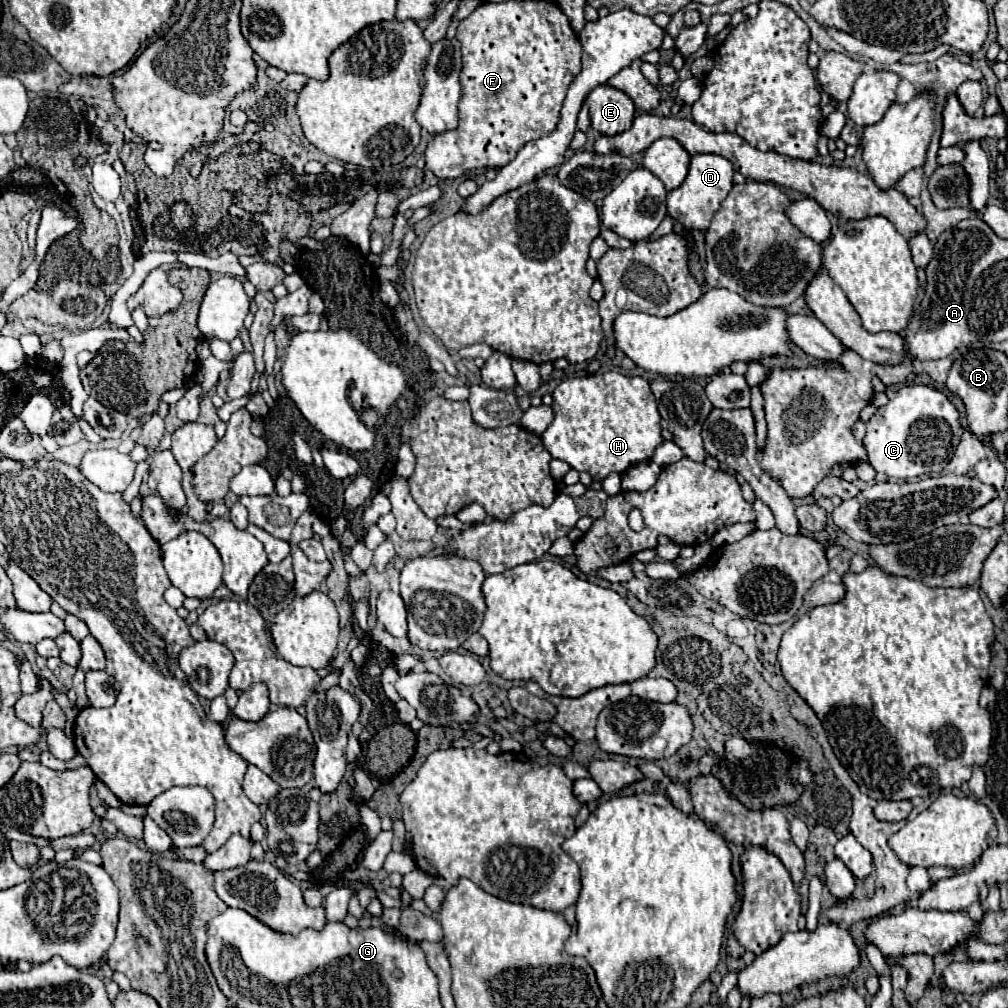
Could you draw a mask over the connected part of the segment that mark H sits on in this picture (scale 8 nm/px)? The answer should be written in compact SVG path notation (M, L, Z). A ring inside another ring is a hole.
M618 371L594 373L586 377L564 379L552 393L554 421L542 433L542 443L554 459L570 463L576 471L586 471L594 479L606 479L610 473L622 475L628 467L646 461L654 455L654 449L662 443L658 403L652 395L650 383L642 377L628 377Z

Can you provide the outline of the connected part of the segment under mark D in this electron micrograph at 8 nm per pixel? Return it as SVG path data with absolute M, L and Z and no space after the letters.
M710 153L692 155L688 177L678 189L670 191L666 197L668 215L672 219L678 219L690 231L706 231L714 213L720 209L720 203L726 199L728 191L732 189L732 175L734 175L734 169L728 159L720 155L710 155Z

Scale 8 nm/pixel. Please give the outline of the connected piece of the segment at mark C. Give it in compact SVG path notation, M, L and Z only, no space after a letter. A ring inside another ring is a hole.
M902 385L866 423L862 443L868 453L868 463L892 479L942 473L954 451L952 425L960 425L958 411L944 393L926 385Z

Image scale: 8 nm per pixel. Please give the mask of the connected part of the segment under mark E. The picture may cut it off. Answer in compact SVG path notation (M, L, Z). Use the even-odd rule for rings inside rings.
M598 85L588 95L586 105L590 111L590 127L600 135L618 135L632 125L632 99L610 85Z

